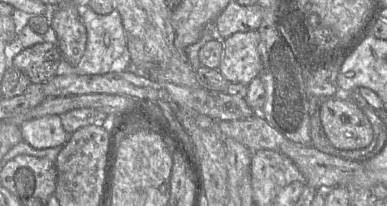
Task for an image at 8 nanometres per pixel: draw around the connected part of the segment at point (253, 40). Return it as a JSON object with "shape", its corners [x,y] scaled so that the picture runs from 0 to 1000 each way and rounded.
{"shape":[[[669,150],[612,155],[579,194],[579,248],[563,340],[592,403],[643,403],[669,364]]]}

